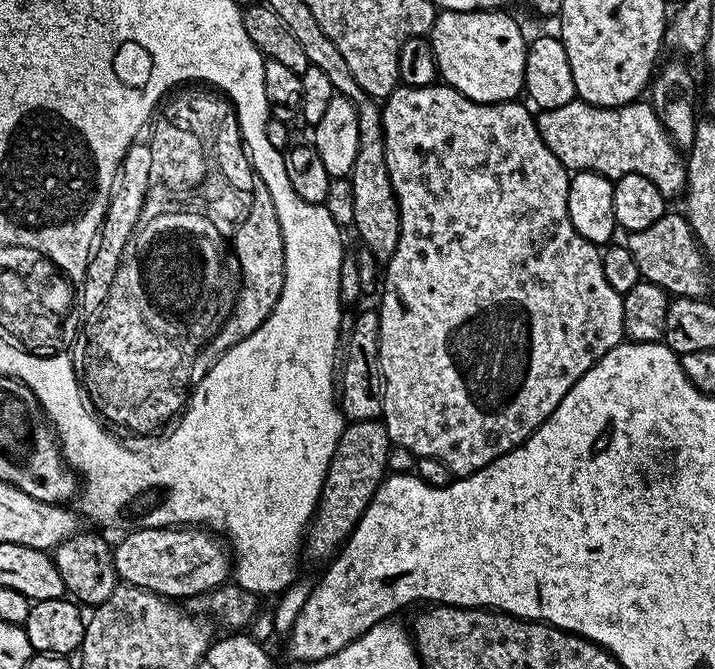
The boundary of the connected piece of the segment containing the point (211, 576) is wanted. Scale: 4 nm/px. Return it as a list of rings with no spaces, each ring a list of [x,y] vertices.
[[[141,526],[115,541],[112,562],[117,581],[169,598],[191,598],[229,583],[234,557],[225,541],[199,526],[149,528]]]

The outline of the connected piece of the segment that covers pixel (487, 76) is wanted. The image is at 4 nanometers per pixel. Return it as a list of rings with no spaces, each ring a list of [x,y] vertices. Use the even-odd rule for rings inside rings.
[[[485,10],[482,12],[446,12],[441,11],[436,17],[434,26],[430,33],[432,49],[434,50],[434,58],[436,59],[436,71],[442,77],[443,83],[450,88],[457,88],[466,98],[470,98],[479,104],[503,104],[512,102],[517,99],[516,95],[521,95],[524,92],[524,67],[526,66],[526,39],[524,40],[524,32],[516,25],[516,20],[512,16],[507,16],[507,11],[504,10]]]

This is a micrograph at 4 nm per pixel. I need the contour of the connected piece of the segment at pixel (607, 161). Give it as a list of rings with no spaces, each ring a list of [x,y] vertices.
[[[577,98],[566,106],[541,111],[536,116],[536,129],[542,134],[542,142],[550,146],[554,158],[573,173],[596,172],[613,182],[626,174],[642,174],[658,186],[665,198],[679,197],[688,183],[685,157],[668,136],[651,103],[633,102],[617,108],[599,108]]]

